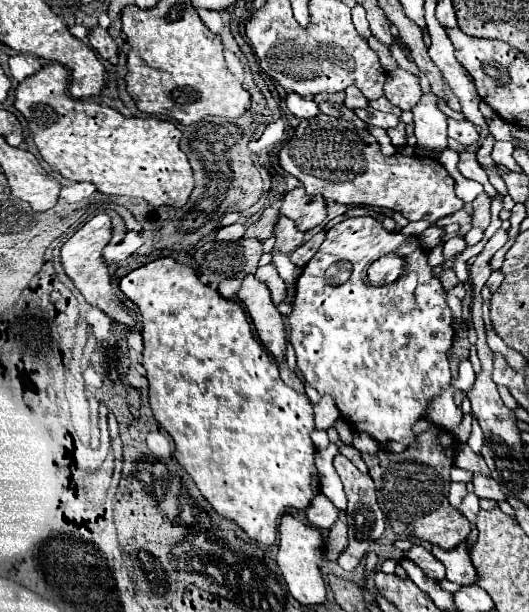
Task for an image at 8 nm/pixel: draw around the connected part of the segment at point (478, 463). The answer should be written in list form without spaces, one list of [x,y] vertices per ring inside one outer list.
[[[458,444],[458,452],[456,452],[456,456],[454,456],[454,464],[456,464],[458,468],[466,468],[466,470],[470,470],[470,472],[488,474],[488,476],[490,476],[490,470],[488,470],[484,458],[482,458],[480,454],[472,452],[468,444]]]

